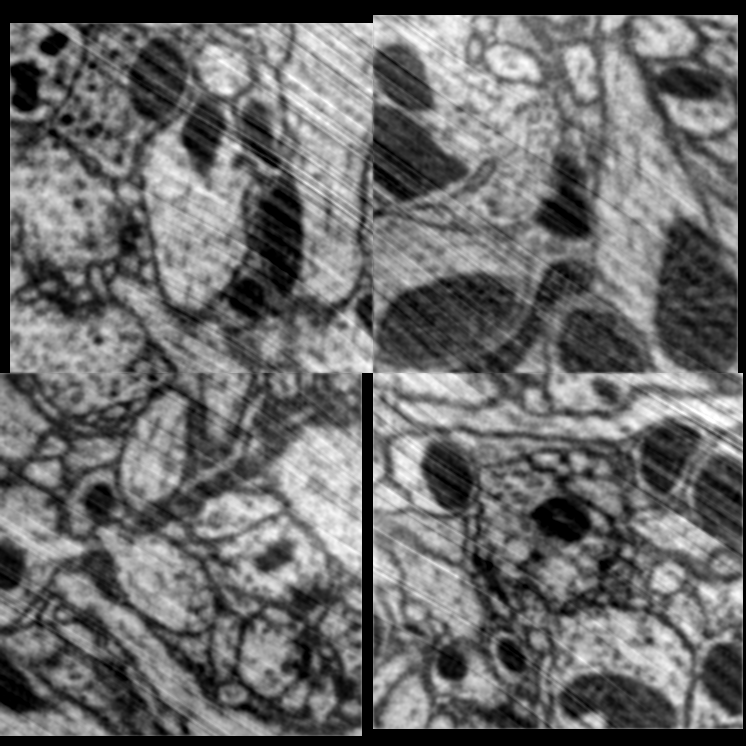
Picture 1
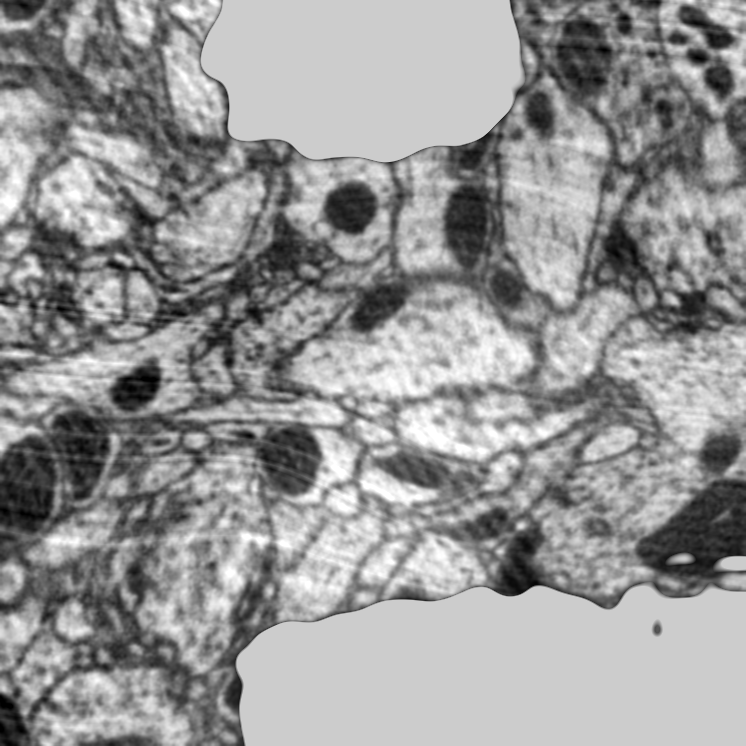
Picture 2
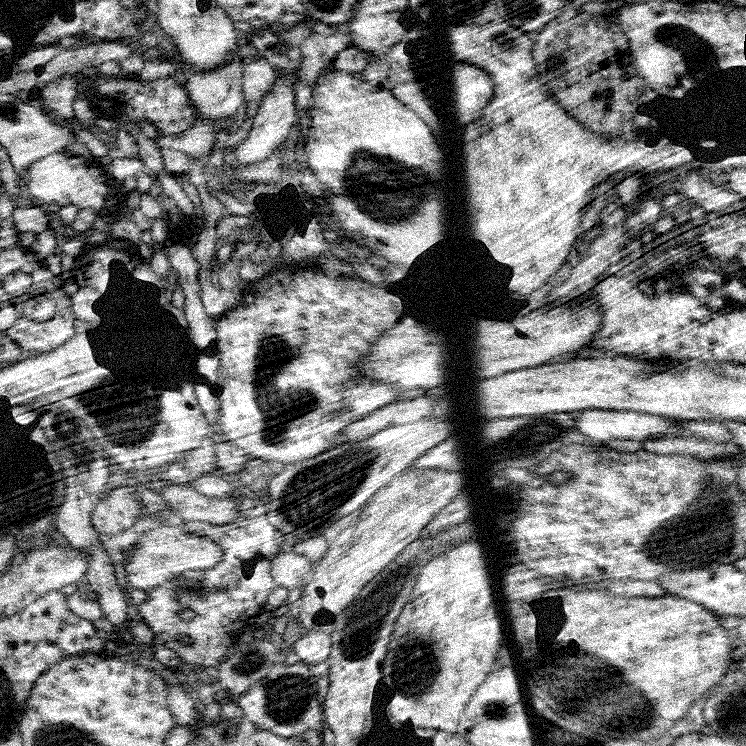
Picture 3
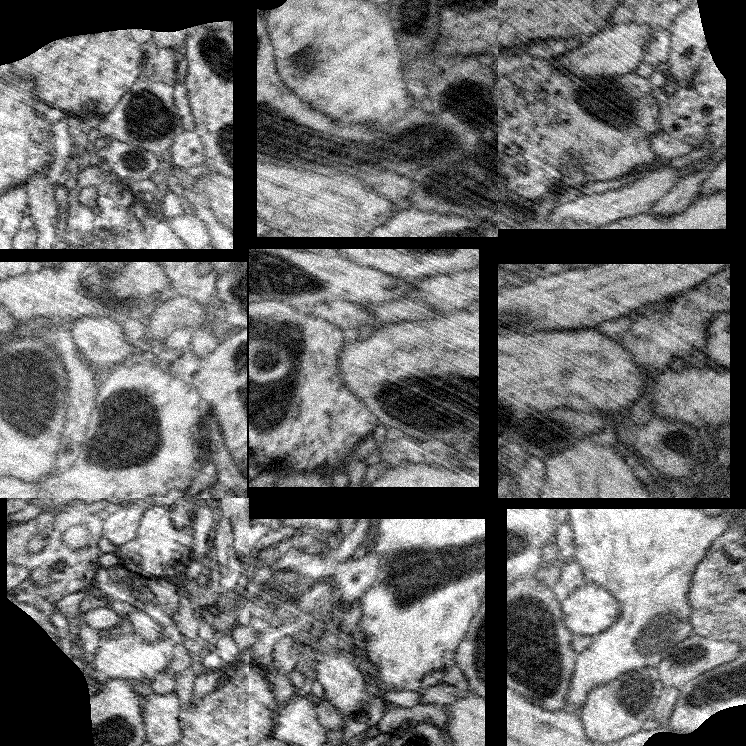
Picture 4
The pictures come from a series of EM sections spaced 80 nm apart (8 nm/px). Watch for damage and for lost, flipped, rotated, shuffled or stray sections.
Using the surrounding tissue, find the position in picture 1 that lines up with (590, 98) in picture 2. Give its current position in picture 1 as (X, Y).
(153, 115)

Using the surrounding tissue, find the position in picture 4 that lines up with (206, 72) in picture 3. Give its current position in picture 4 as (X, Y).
(287, 734)

